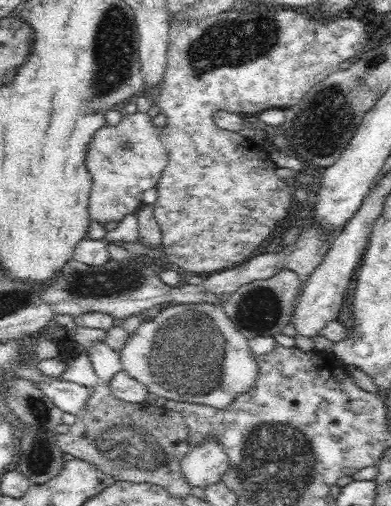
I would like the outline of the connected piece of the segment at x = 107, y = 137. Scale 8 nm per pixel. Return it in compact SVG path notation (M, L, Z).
M130 108L123 113L117 126L105 125L97 129L85 165L92 177L89 196L89 215L92 220L107 224L120 221L143 205L143 192L156 187L166 168L168 155L161 141L159 129L153 125L153 112L143 113Z

